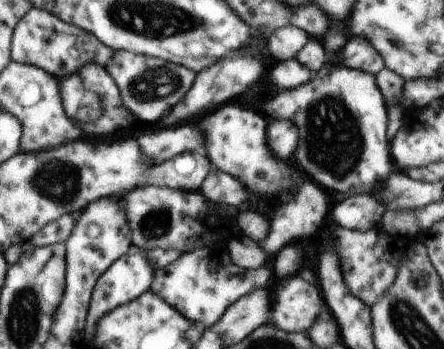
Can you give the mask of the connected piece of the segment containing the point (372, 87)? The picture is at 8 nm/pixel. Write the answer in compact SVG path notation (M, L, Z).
M323 66L315 78L310 79L301 87L294 89L276 89L267 92L267 100L261 102L265 108L261 112L267 112L268 120L287 120L297 126L299 130L299 142L295 150L295 158L299 162L299 170L305 178L313 182L319 182L319 186L325 186L327 193L339 192L340 194L369 194L379 188L387 180L387 176L393 172L393 159L390 153L390 142L387 140L387 114L383 96L375 84L375 78L365 72L349 70L349 68L331 68Z

